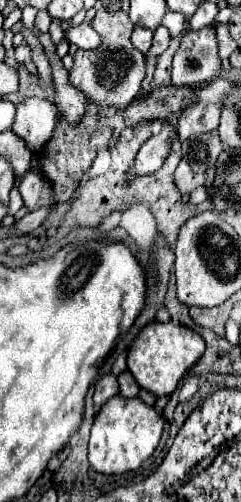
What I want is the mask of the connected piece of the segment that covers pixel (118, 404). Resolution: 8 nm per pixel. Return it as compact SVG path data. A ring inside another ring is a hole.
M113 396L101 412L95 416L95 424L89 438L89 464L101 474L125 474L141 468L141 464L155 452L163 434L161 416L141 402L123 400L123 396Z

